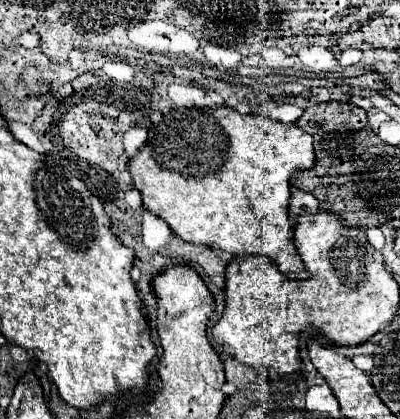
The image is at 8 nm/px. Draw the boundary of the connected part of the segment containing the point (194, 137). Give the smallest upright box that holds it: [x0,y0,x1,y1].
[128,106,314,278]

